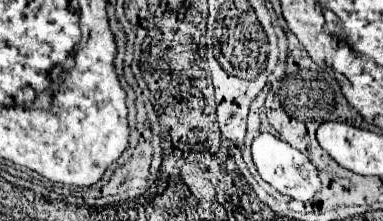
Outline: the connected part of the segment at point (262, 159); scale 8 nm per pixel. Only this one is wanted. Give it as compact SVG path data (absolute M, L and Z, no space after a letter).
M259 134L253 142L251 142L251 156L253 156L253 164L257 168L257 174L271 184L277 192L291 196L295 200L309 200L319 188L319 176L315 166L311 164L311 160L297 152L293 146L289 146L287 142L275 138L273 134Z

